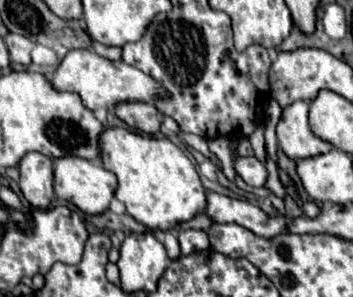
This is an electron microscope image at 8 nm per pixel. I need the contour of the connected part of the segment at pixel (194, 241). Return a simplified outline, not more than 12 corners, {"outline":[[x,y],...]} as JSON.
{"outline":[[181,230],[181,254],[209,250],[201,230]]}

